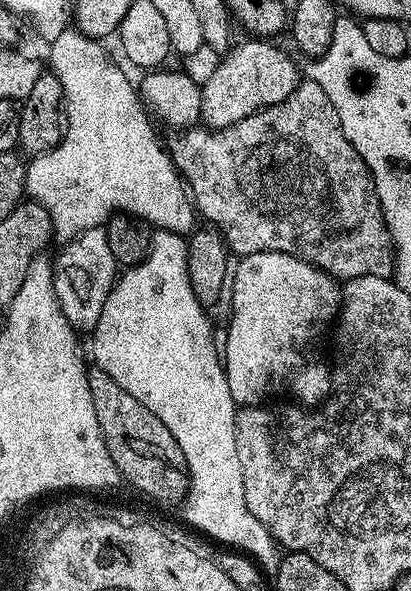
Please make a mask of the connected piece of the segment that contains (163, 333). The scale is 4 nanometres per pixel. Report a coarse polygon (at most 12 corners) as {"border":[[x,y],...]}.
{"border":[[82,31],[48,46],[65,133],[28,198],[75,239],[146,219],[91,359],[213,475],[235,404],[191,289],[195,207],[138,90]]}

